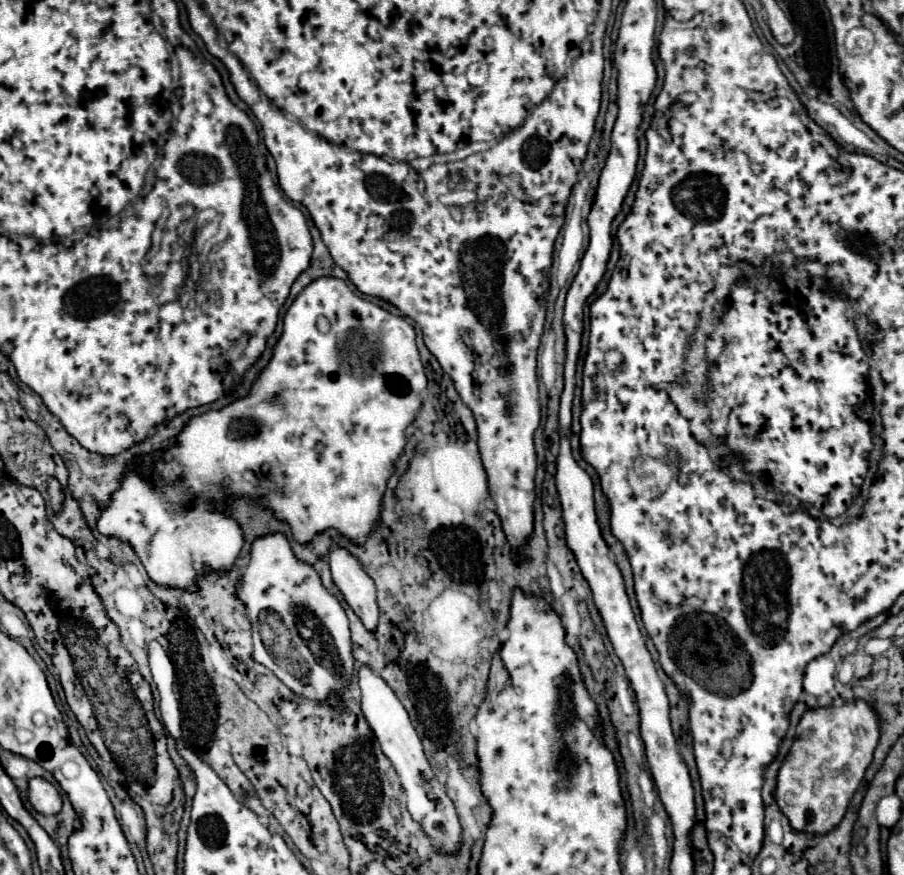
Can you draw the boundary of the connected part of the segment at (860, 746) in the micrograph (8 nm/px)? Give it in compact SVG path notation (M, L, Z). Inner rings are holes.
M863 700L841 708L807 710L797 726L797 738L777 776L777 804L795 830L825 834L847 812L849 800L859 788L873 750L879 742L879 718Z

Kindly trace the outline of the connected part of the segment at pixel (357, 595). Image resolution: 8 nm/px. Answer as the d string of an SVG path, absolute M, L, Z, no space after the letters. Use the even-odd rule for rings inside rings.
M337 548L331 552L331 574L335 586L339 588L351 610L361 618L369 632L375 632L379 622L375 584L365 574L359 560L353 558L345 548Z

